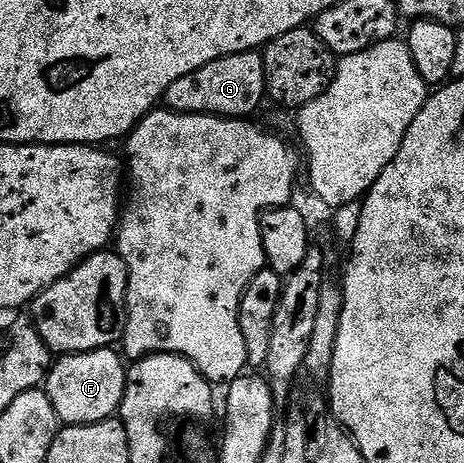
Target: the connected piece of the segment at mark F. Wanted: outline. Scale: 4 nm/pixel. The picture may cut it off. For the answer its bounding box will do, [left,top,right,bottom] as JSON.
[44,348,127,426]

